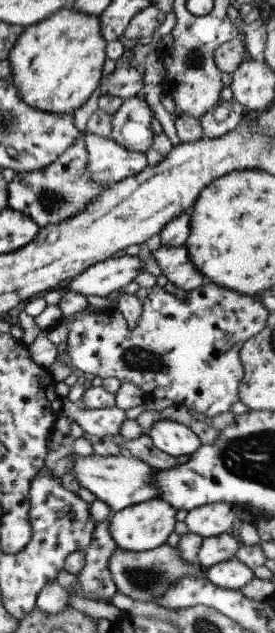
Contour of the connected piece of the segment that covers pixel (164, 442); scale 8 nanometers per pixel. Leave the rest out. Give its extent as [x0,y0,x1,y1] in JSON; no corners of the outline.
[147,420,200,457]

